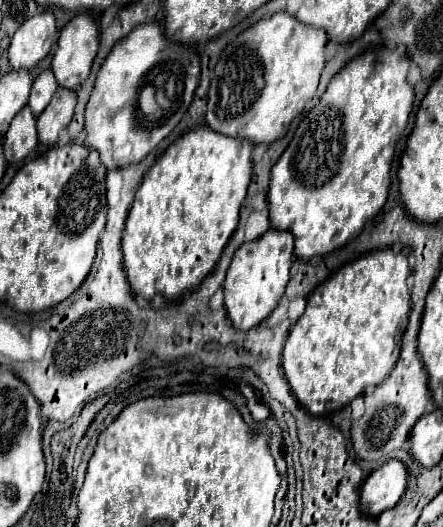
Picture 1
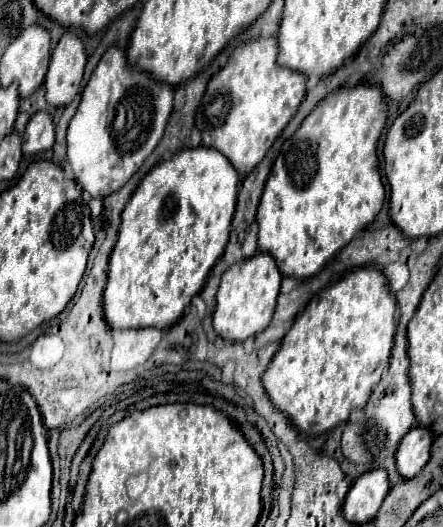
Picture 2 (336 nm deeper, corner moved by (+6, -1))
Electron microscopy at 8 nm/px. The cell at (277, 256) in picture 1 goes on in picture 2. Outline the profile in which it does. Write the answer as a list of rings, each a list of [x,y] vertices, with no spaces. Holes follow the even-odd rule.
[[[258,252],[252,258],[232,264],[220,282],[220,290],[216,294],[216,310],[214,310],[214,330],[232,342],[244,342],[250,336],[260,334],[272,320],[276,298],[280,294],[282,274],[270,254]]]

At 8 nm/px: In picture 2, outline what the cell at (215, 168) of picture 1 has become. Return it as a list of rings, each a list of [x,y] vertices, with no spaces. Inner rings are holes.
[[[206,146],[184,148],[146,174],[122,212],[118,240],[110,254],[108,284],[104,290],[104,316],[112,328],[152,326],[162,330],[172,326],[182,316],[192,296],[202,290],[208,272],[228,244],[230,222],[236,210],[238,182],[240,176],[228,158]]]

